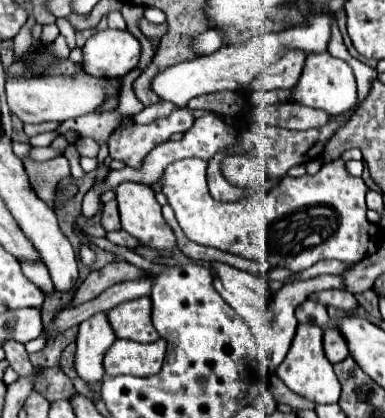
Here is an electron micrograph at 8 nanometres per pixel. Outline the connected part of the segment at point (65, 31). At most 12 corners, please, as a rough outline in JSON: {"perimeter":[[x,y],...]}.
{"perimeter":[[58,18],[56,26],[66,36],[68,48],[76,48],[74,30],[66,18]]}

